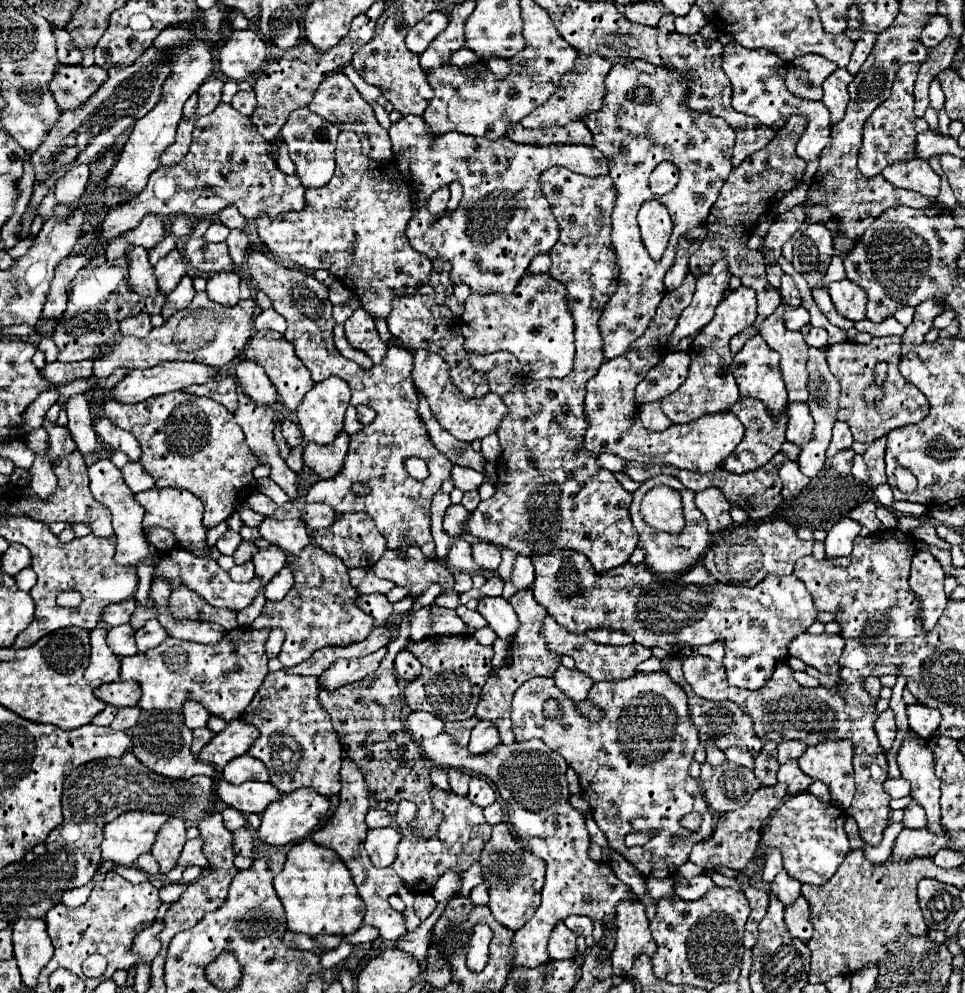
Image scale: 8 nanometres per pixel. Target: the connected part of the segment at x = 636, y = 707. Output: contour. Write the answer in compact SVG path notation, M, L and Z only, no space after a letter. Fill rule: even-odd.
M650 672L618 682L596 682L588 692L588 702L602 710L598 722L582 716L576 710L576 702L560 692L554 678L538 676L524 682L512 700L512 732L516 742L540 738L550 750L558 752L576 770L580 788L588 794L592 816L612 848L644 876L674 876L688 860L692 846L708 840L714 832L710 808L698 782L688 774L700 740L688 714L686 692L666 672ZM546 698L556 698L562 704L564 716L560 720L550 722L544 718L542 704ZM690 812L702 816L696 832L680 824ZM644 830L654 830L654 836L644 846L628 848L624 844L626 834ZM674 836L680 836L680 840L672 842Z

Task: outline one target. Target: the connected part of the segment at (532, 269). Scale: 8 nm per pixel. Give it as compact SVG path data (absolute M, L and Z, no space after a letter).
M538 254L528 266L528 274L548 274L548 268L550 268L550 256Z

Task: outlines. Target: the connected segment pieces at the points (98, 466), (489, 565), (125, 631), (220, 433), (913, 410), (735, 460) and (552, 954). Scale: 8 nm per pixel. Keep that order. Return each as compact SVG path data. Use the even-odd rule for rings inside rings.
M100 456L94 464L88 466L88 478L90 478L90 490L96 496L96 500L100 504L106 504L106 508L112 512L112 526L116 532L116 556L114 556L114 560L122 566L136 568L142 560L162 558L162 552L148 542L148 538L142 530L144 508L140 508L140 504L136 504L136 500L132 500L132 492L126 486L122 472L110 462L108 456Z
M488 542L472 544L472 556L474 556L474 562L484 570L496 570L500 564L500 548Z
M122 624L108 630L108 646L116 656L134 656L138 652L134 628L130 624Z
M168 392L164 396L152 396L140 404L118 404L116 400L106 400L104 416L108 416L114 426L132 432L134 438L140 442L140 464L156 480L156 488L184 488L204 502L204 524L208 524L208 528L220 524L238 510L238 506L242 504L242 490L244 500L248 500L248 496L256 488L256 478L252 476L252 470L260 464L258 456L248 448L244 432L236 424L236 420L232 420L232 414L222 404L210 398L198 398L186 392Z
M884 336L884 338L874 338L870 344L858 344L858 342L846 340L846 342L832 344L832 346L826 348L826 358L828 358L828 364L830 364L830 372L838 378L838 382L842 386L838 420L846 422L850 426L850 430L854 434L854 440L858 440L858 442L878 440L878 438L886 436L888 430L900 428L904 424L916 424L916 422L924 420L924 416L928 414L926 396L920 394L912 384L908 384L904 380L904 376L900 376L900 372L898 372L898 362L900 362L900 356L902 356L900 354L900 342L902 342L902 336ZM880 360L886 360L890 364L888 378L882 382L884 398L876 404L866 404L864 392L870 384L874 384L872 368Z
M744 398L740 400L740 404L734 404L734 408L730 412L740 418L746 432L744 432L744 440L736 446L736 452L732 452L732 456L728 456L728 460L724 460L722 468L728 468L728 472L744 474L748 470L760 468L780 450L780 446L784 442L784 432L786 432L786 420L788 418L786 418L786 414L782 414L780 418L774 420L768 414L768 410L764 408L764 404L760 404L760 400L744 400Z
M559 922L551 932L548 941L548 953L551 960L566 960L576 954L576 934Z

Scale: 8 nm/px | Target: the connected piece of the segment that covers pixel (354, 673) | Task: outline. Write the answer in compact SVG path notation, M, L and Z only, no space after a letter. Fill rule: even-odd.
M382 646L380 650L376 650L368 656L362 656L362 658L336 660L336 664L332 664L332 668L328 668L328 672L324 672L318 678L318 682L320 682L320 686L324 686L328 690L336 690L336 688L340 688L340 684L362 680L366 674L372 674L378 670L386 652L388 652L388 646Z

